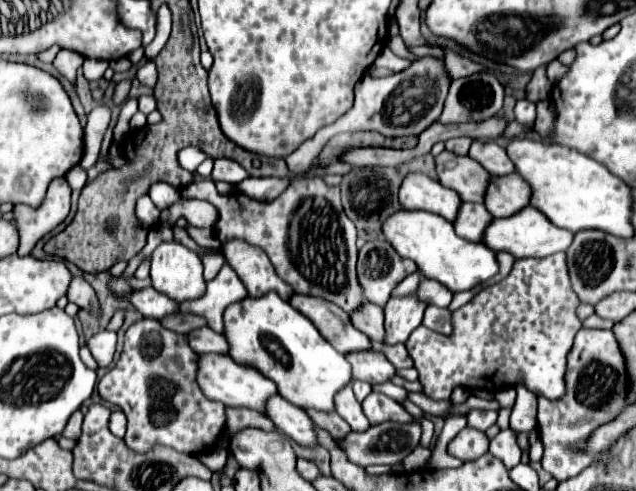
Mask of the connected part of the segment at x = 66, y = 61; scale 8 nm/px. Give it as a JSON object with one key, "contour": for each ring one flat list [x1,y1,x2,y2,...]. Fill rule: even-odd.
{"contour":[[61,49,53,61,55,69,59,73,63,73,71,83,75,83,75,73,77,69,83,65,83,55,75,53,75,51,69,51,69,49]]}

